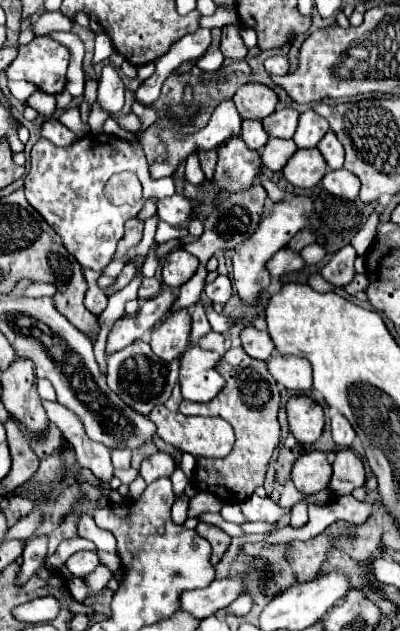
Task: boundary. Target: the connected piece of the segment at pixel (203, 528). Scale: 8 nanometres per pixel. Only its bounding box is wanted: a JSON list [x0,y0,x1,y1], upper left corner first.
[196,523,232,565]

